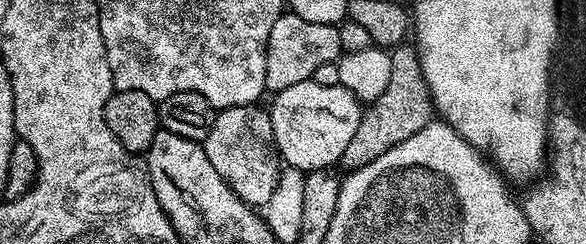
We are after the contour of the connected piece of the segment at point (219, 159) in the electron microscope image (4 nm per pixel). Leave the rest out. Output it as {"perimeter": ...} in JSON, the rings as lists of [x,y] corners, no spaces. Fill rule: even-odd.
{"perimeter":[[[257,104],[221,108],[202,142],[210,165],[231,185],[238,197],[252,206],[263,207],[276,191],[282,170],[271,114]]]}

